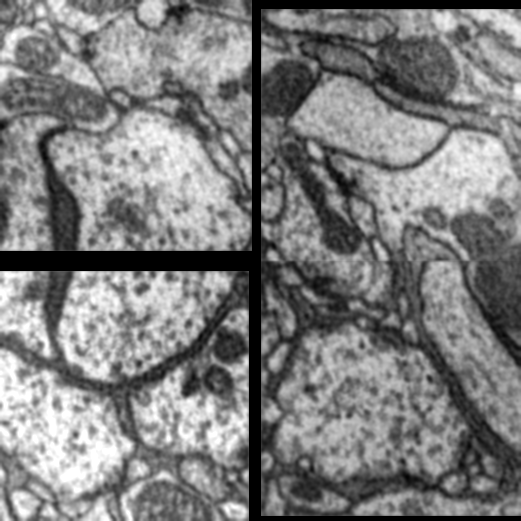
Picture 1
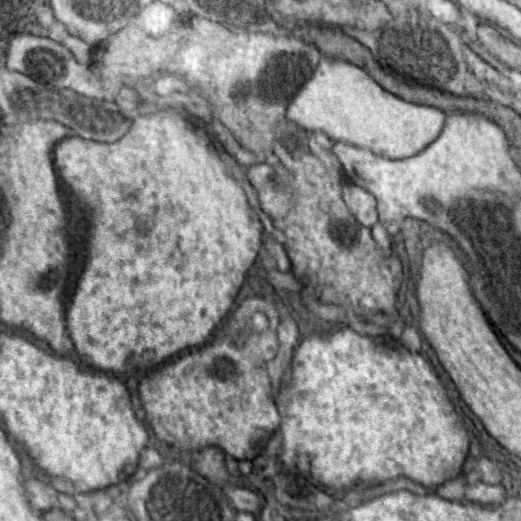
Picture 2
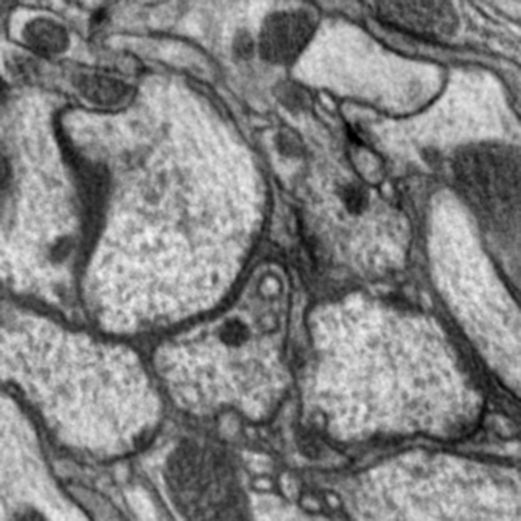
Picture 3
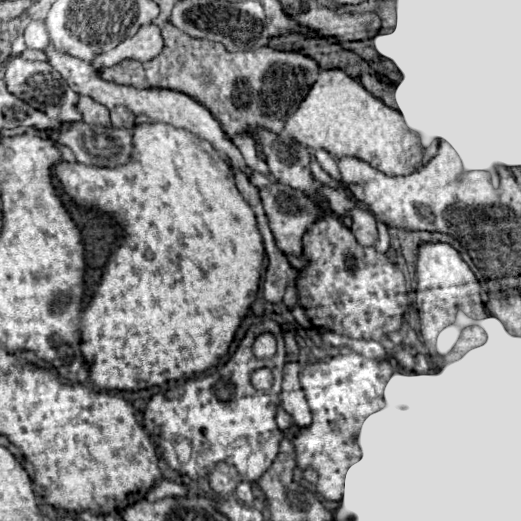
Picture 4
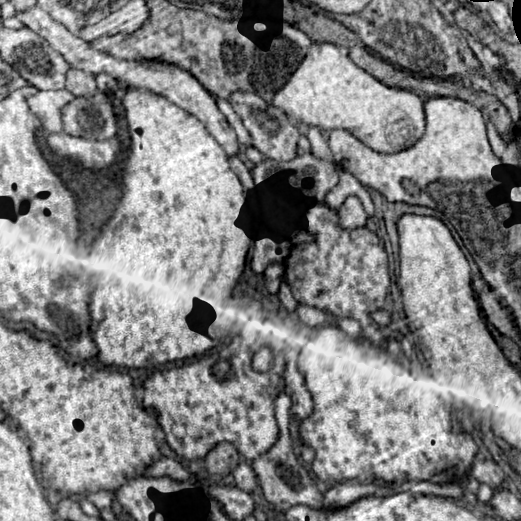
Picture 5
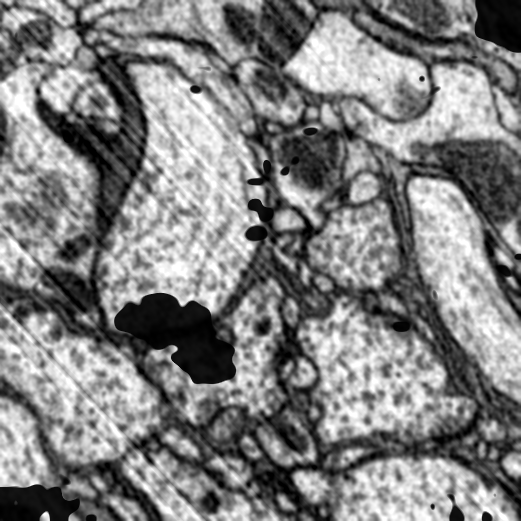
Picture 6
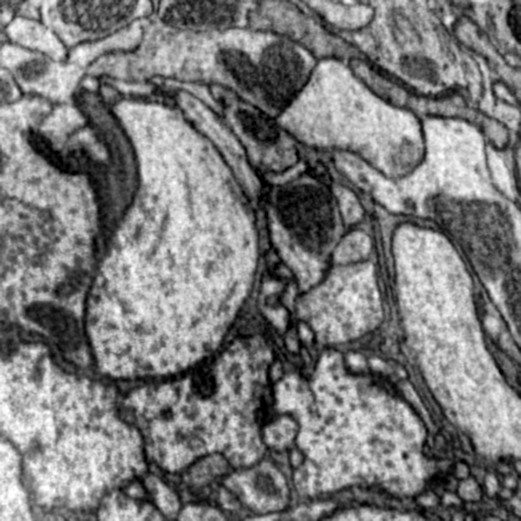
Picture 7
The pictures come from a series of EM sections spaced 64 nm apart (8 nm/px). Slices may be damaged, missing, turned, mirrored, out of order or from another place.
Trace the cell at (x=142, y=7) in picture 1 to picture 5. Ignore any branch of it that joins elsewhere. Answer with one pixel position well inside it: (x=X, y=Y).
(x=127, y=21)

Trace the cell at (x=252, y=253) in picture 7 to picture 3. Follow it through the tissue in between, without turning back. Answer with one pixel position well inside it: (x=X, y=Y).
(x=186, y=201)

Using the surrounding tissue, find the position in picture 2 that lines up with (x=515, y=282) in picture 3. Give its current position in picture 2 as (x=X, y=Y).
(x=503, y=328)

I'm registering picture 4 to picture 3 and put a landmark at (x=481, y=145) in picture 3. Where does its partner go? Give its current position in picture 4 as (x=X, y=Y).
(x=478, y=206)

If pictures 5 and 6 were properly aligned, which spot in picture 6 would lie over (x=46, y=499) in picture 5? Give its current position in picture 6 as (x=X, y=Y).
(x=53, y=472)

